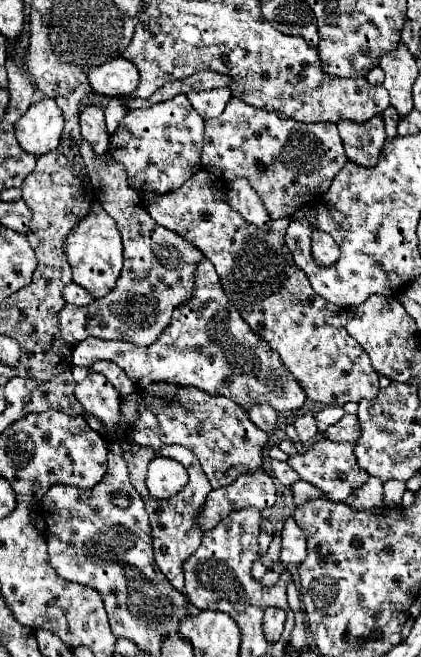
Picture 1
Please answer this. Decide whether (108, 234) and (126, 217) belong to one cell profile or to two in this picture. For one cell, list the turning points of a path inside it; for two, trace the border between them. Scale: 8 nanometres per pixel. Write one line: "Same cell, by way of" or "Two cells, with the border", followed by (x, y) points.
Two cells, with the border (95, 298), (101, 298), (115, 288), (123, 268), (123, 246), (117, 222), (102, 208), (100, 201), (96, 199)

